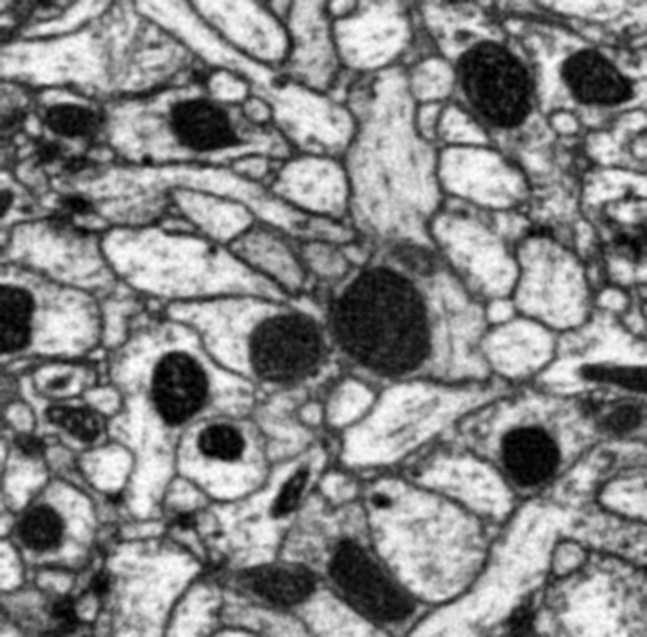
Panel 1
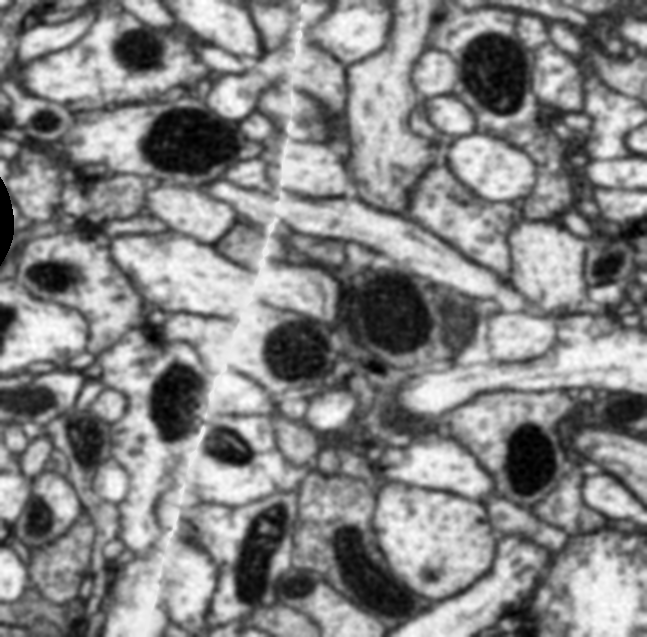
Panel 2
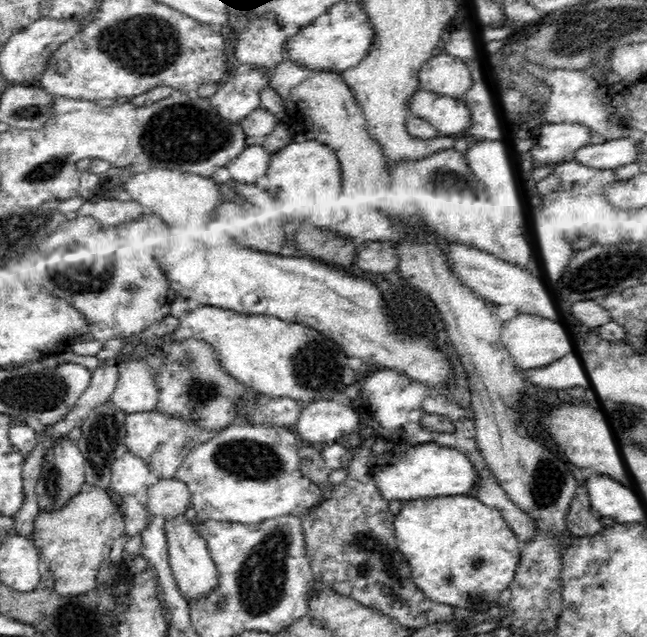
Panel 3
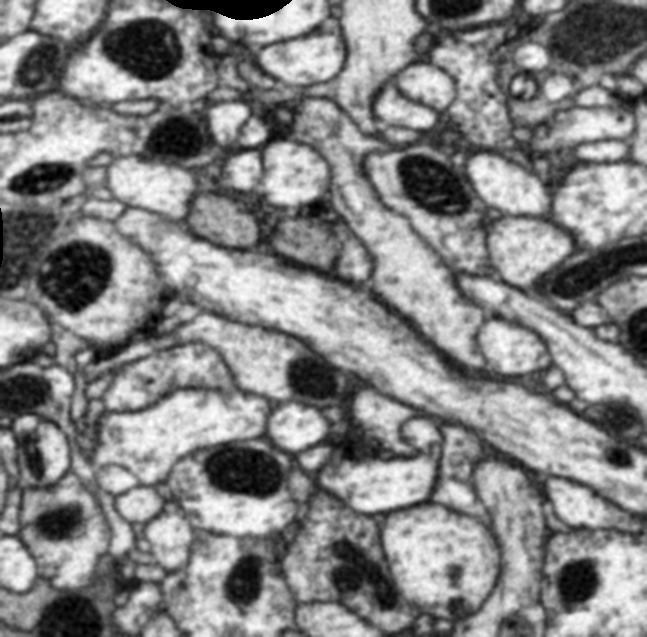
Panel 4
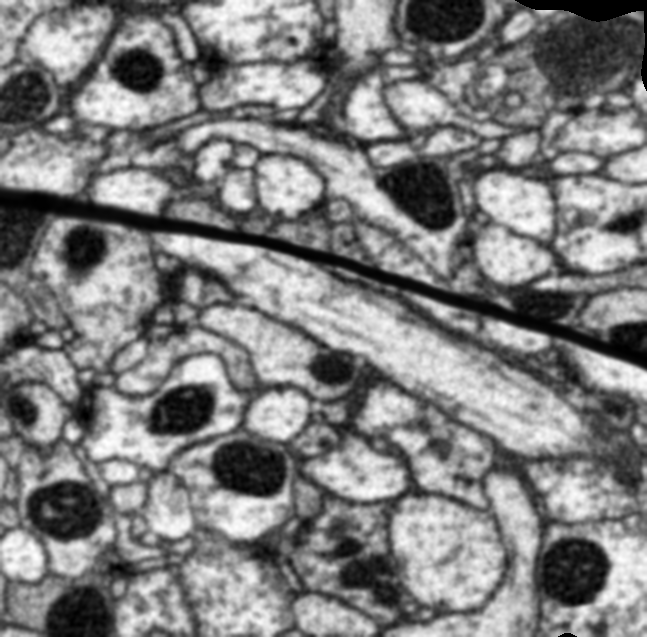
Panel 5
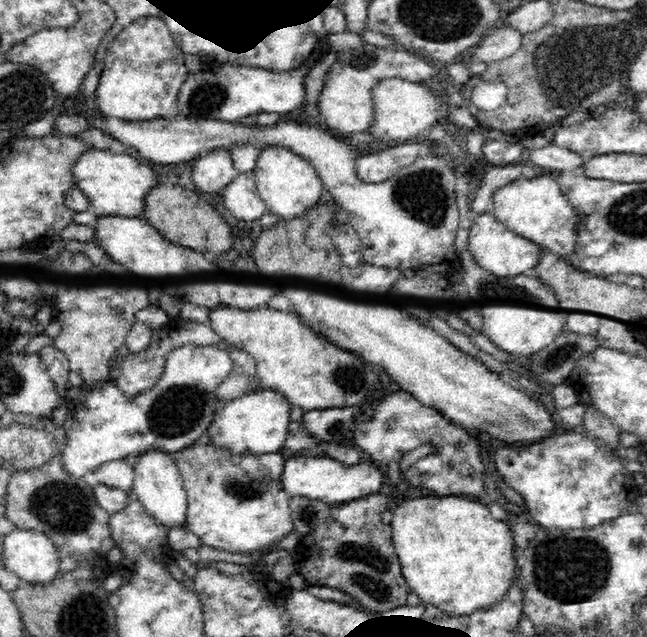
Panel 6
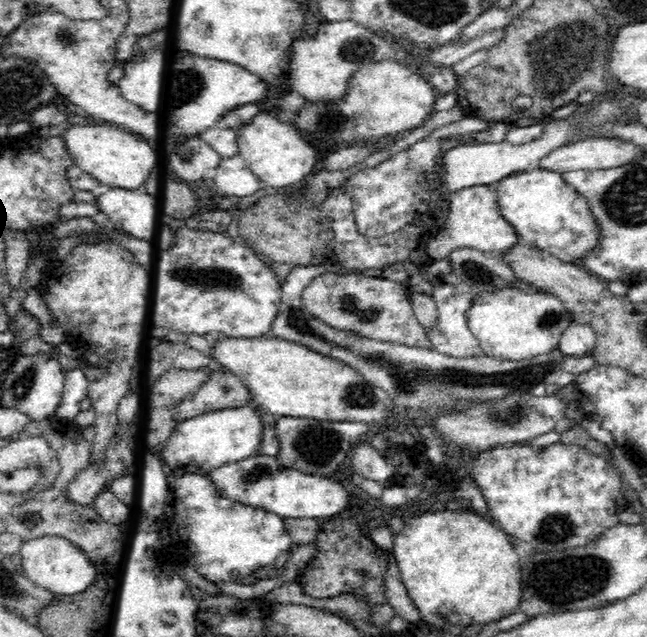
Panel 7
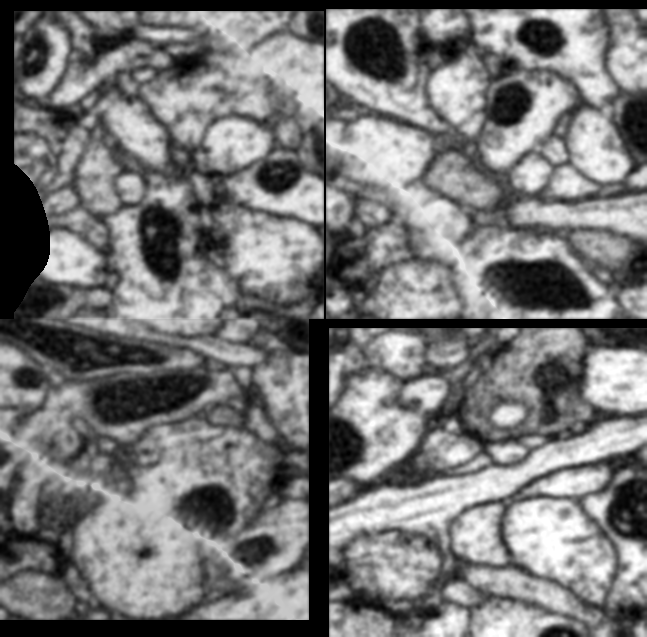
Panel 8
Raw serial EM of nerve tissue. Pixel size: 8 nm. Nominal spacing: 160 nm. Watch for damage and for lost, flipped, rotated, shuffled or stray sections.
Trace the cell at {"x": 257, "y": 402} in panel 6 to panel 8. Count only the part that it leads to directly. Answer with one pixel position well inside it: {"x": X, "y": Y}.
{"x": 234, "y": 144}

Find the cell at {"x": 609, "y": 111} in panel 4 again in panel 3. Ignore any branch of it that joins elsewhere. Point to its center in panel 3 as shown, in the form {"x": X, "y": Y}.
{"x": 554, "y": 143}

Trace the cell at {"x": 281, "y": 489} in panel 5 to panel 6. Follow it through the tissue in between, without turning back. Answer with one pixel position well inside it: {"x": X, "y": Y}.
{"x": 237, "y": 504}

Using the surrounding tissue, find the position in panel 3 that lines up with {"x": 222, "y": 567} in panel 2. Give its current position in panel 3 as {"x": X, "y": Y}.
{"x": 233, "y": 572}

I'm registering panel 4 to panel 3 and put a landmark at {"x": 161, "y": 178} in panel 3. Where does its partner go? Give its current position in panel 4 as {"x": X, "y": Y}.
{"x": 162, "y": 180}

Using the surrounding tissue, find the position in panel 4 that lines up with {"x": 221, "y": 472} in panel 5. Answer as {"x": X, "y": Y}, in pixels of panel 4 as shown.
{"x": 218, "y": 483}

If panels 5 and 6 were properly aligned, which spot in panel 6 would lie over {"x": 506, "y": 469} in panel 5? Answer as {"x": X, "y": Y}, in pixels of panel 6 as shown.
{"x": 504, "y": 470}

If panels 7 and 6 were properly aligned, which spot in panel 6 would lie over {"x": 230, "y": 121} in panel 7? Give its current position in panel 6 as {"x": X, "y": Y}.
{"x": 245, "y": 136}

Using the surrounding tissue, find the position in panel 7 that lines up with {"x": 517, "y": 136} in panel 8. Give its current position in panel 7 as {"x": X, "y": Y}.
{"x": 180, "y": 130}

